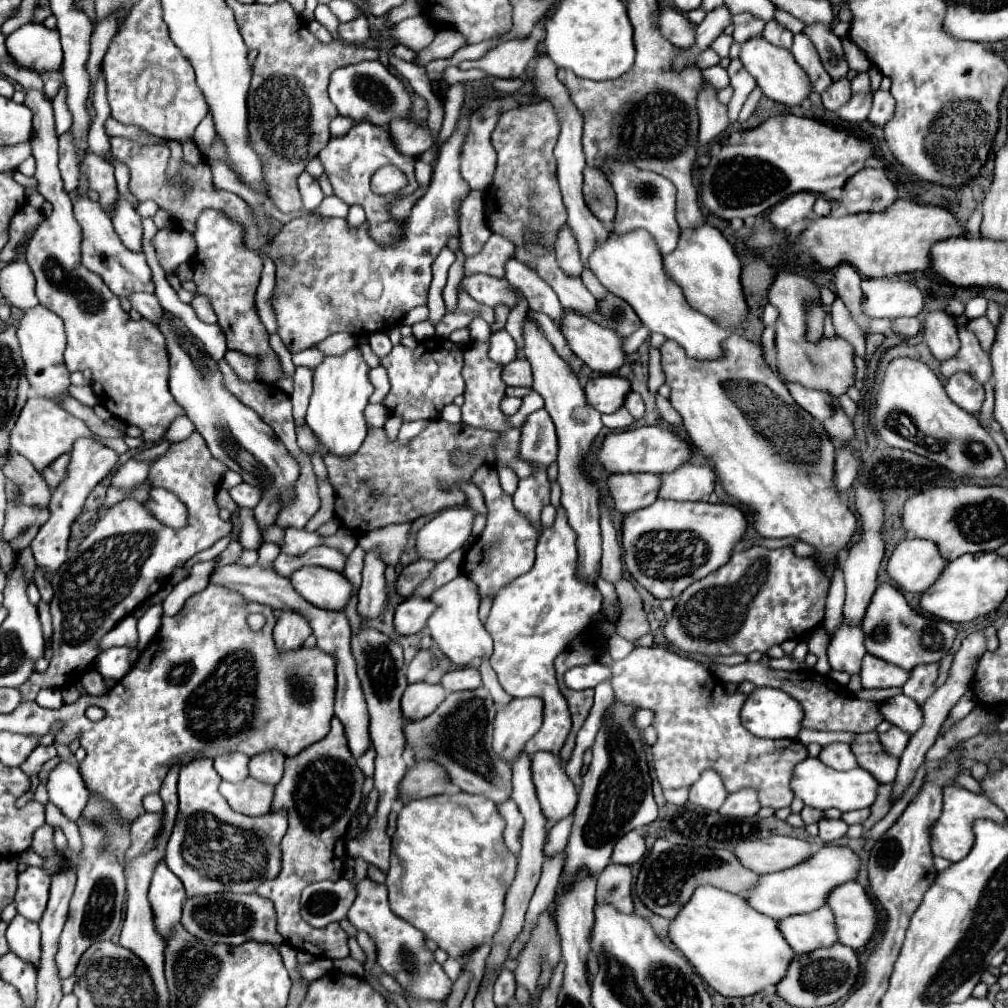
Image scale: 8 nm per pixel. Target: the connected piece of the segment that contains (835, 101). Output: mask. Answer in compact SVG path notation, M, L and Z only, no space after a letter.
M847 78L833 80L833 84L821 94L823 106L833 112L837 112L839 106L843 106L843 102L847 102L847 98L851 98L851 82Z

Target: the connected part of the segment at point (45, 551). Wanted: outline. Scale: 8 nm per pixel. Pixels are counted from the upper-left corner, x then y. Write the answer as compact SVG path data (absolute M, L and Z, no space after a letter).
M81 438L73 444L67 474L65 474L63 482L53 490L53 496L49 502L51 518L39 528L39 534L31 542L31 550L33 550L33 556L37 560L37 566L47 568L47 574L53 574L55 570L59 570L59 566L67 560L67 542L69 542L71 524L81 514L83 502L91 494L91 490L115 468L117 460L119 460L119 454L115 450L103 446L95 438Z

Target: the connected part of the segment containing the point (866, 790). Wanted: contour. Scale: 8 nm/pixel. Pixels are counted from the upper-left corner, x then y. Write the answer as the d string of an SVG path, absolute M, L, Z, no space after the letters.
M807 756L803 762L799 762L793 768L793 776L791 776L793 794L797 798L801 798L805 806L811 806L811 808L825 806L825 808L817 808L817 810L843 808L841 812L849 812L851 808L855 808L855 810L869 808L875 802L877 786L879 786L879 782L875 782L875 778L871 778L871 774L867 774L863 768L855 768L849 772L837 772L837 770L825 766L819 758L811 758L811 756Z

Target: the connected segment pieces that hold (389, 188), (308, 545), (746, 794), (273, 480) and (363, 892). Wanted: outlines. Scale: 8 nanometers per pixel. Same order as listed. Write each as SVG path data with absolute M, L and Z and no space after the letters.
M383 167L373 174L371 190L375 194L397 194L407 183L405 174L397 167Z
M285 528L285 546L281 546L281 552L291 556L301 556L307 550L321 546L323 538L317 532L297 530L297 528Z
M739 790L735 794L729 794L723 806L719 808L719 814L723 816L735 816L735 818L747 818L755 816L759 812L759 800L753 790Z
M171 312L161 316L157 328L165 336L169 354L169 390L175 402L185 410L195 430L205 438L211 454L225 462L229 470L239 472L243 482L261 488L265 494L255 508L255 520L261 528L275 524L279 508L293 498L299 464L287 454L287 448L277 442L269 426L243 402L239 402L223 384L223 374L217 362L205 352L203 342L195 338L185 322Z
M365 878L357 888L357 900L353 902L347 918L357 930L365 930L377 948L377 964L383 968L385 974L393 976L403 990L407 990L407 996L415 1000L441 1000L447 996L447 990L451 988L449 976L443 972L441 964L435 962L433 952L425 948L425 936L415 928L409 926L409 922L401 920L397 914L391 912L389 900L387 900L387 888L383 884L375 884L369 878Z

